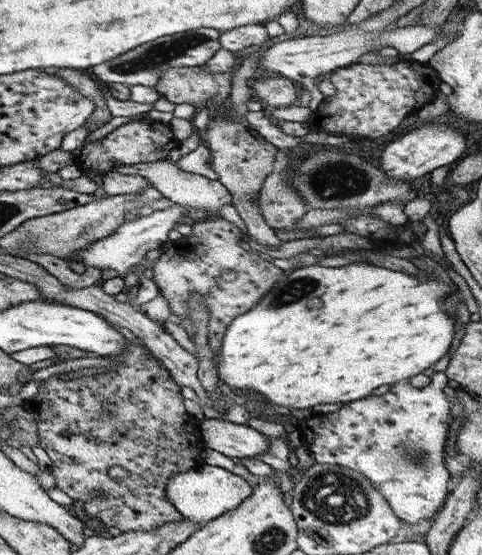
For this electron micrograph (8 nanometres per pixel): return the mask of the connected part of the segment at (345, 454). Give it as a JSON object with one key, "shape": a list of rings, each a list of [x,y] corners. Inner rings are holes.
{"shape":[[[439,372],[429,377],[428,382],[419,388],[409,382],[399,382],[383,395],[369,395],[345,403],[337,411],[314,414],[302,424],[304,444],[317,463],[345,467],[369,478],[373,487],[387,499],[399,520],[414,526],[423,519],[431,519],[443,508],[450,492],[447,484],[451,474],[444,458],[449,425],[453,422],[453,419],[448,422],[451,408],[444,392],[448,383],[446,373]]]}

